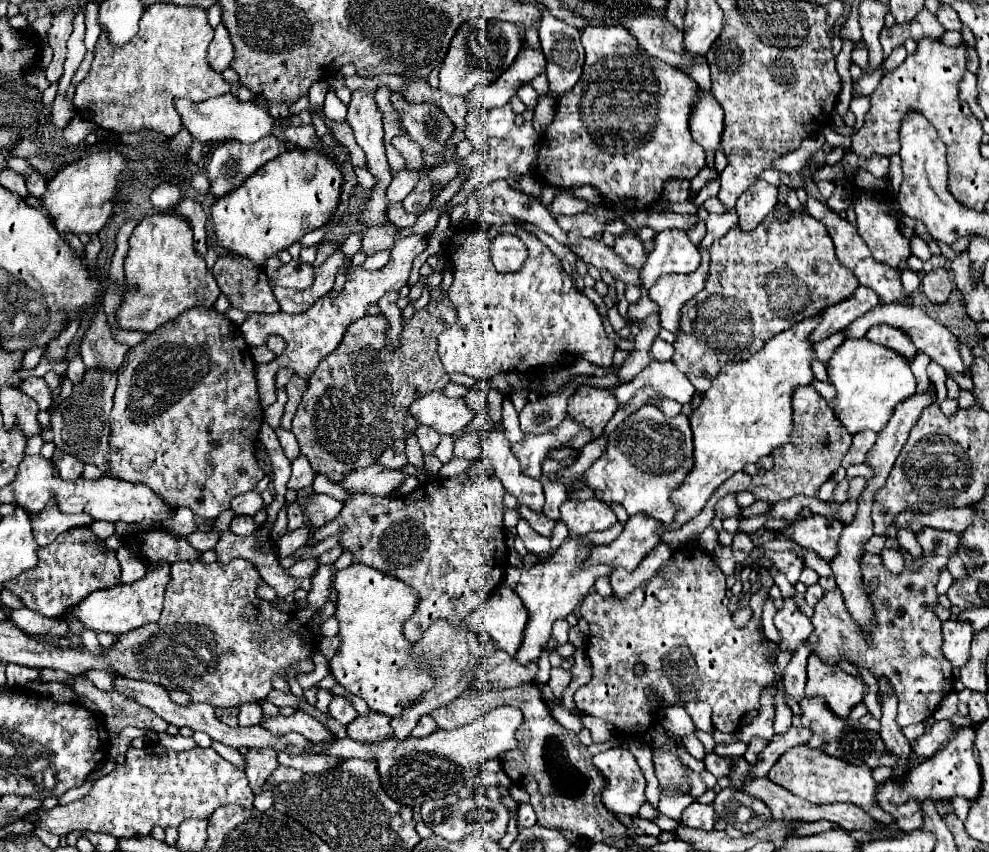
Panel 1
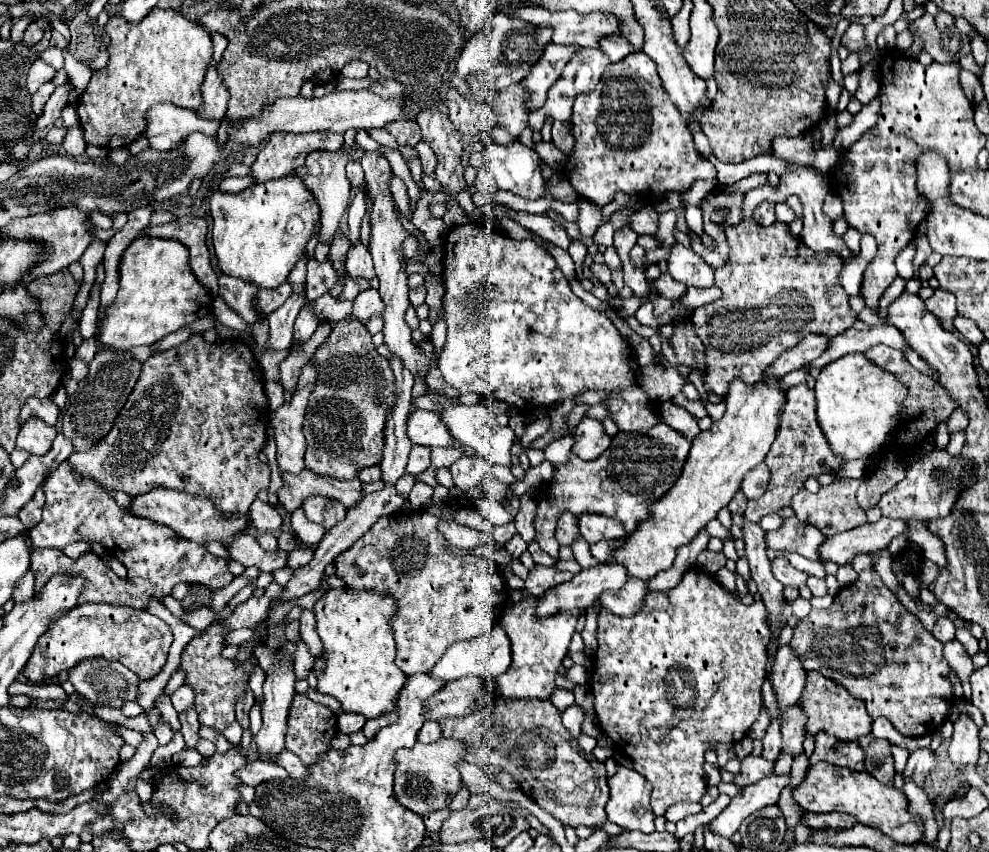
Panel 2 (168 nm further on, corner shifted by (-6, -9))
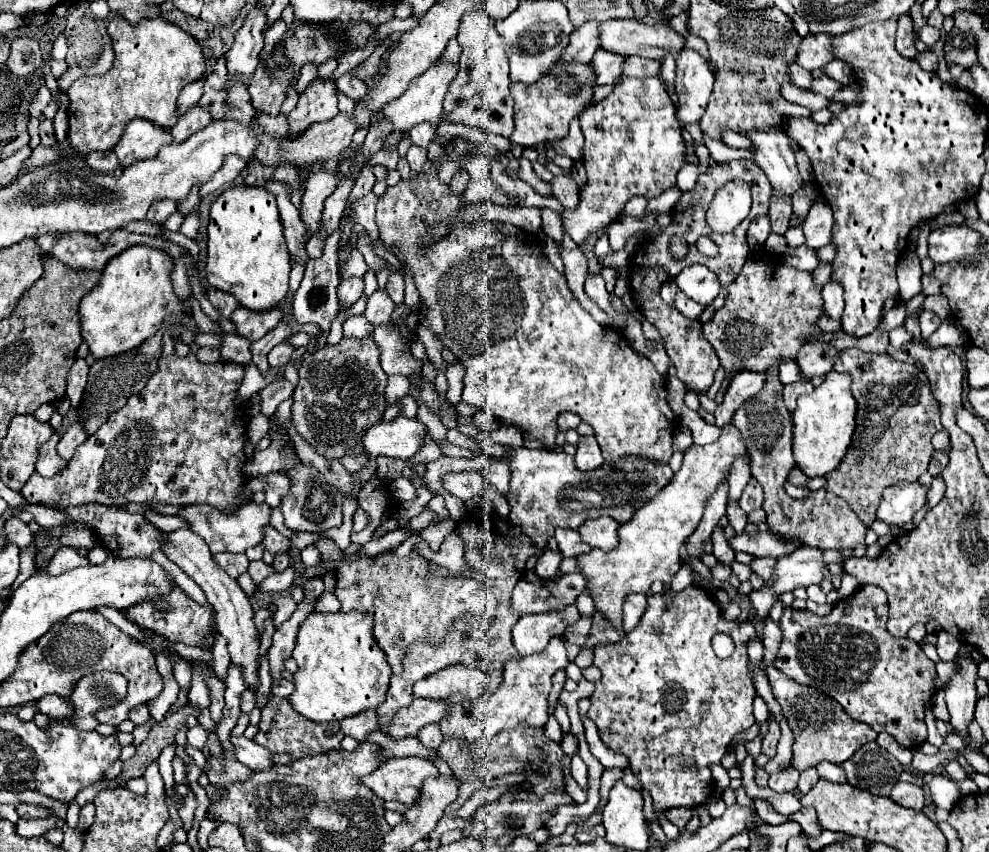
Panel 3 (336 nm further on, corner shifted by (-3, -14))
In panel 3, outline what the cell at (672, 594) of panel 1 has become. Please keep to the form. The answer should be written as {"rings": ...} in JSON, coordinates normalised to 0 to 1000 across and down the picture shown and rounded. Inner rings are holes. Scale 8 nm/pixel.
{"rings":[[[695,688],[689,695],[674,692],[658,697],[654,707],[650,725],[636,744],[630,744],[624,756],[602,758],[600,779],[608,786],[610,796],[602,800],[594,838],[604,850],[610,873],[636,890],[640,908],[648,915],[650,925],[658,930],[664,953],[685,946],[703,948],[713,944],[721,930],[719,897],[727,897],[741,864],[759,854],[763,847],[759,829],[763,805],[755,786],[757,772],[753,756],[759,746],[765,746],[765,735],[759,728],[753,732],[733,728],[721,700],[705,688]],[[725,742],[735,744],[743,754],[743,765],[735,775],[721,768],[719,749]]]}

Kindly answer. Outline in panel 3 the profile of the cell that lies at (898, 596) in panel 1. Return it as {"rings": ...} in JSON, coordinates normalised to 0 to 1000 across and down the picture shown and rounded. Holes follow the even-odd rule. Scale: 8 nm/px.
{"rings":[[[873,688],[869,690],[862,700],[854,702],[854,704],[848,704],[844,711],[842,711],[842,718],[838,723],[824,723],[816,716],[808,718],[804,714],[794,714],[790,728],[788,728],[788,735],[790,735],[790,742],[792,742],[792,751],[790,751],[790,761],[786,765],[786,772],[784,772],[784,784],[788,789],[792,789],[794,793],[802,796],[804,800],[808,803],[814,803],[814,805],[820,805],[820,808],[826,808],[828,812],[844,819],[856,836],[858,843],[862,845],[869,845],[869,847],[875,847],[877,852],[881,852],[885,859],[897,859],[901,862],[913,878],[927,878],[929,873],[933,873],[937,869],[937,852],[935,852],[935,822],[941,819],[945,815],[945,803],[943,803],[943,793],[945,793],[945,777],[939,775],[935,770],[935,765],[929,761],[927,754],[923,754],[921,749],[901,749],[901,744],[897,744],[897,697],[893,697],[893,692],[889,692],[887,688]]]}

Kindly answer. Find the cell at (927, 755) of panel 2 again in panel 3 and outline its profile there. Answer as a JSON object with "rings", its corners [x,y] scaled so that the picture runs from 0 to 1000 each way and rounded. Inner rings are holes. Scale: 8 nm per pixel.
{"rings":[[[907,918],[901,927],[901,934],[899,934],[903,941],[907,941],[909,946],[915,946],[915,948],[923,948],[923,951],[931,951],[933,948],[933,925],[925,923],[925,920],[919,920],[919,918]]]}

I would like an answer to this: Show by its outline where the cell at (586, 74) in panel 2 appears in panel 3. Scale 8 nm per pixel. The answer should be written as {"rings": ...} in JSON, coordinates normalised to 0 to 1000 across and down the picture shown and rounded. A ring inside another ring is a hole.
{"rings":[[[606,59],[606,63],[602,63],[598,75],[602,77],[604,101],[608,101],[608,99],[622,99],[628,92],[628,87],[630,87],[632,66],[620,63],[620,61],[614,61],[614,59]]]}

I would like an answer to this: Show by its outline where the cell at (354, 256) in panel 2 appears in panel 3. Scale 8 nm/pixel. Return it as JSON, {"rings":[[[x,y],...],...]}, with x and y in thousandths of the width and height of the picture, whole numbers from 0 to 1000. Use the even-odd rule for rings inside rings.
{"rings":[[[365,326],[345,329],[341,345],[343,345],[343,357],[345,357],[347,362],[357,359],[357,357],[367,347],[367,329],[365,329]]]}

